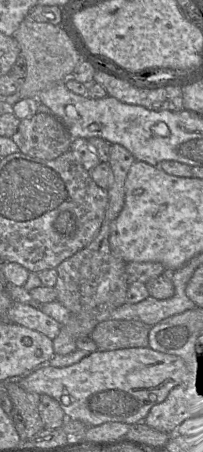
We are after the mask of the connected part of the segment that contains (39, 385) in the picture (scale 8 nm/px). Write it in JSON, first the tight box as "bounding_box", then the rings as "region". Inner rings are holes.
{"bounding_box":[16,347,186,426],"region":[[[132,347],[92,352],[79,362],[66,367],[54,367],[46,363],[16,381],[27,391],[40,396],[48,395],[58,401],[66,418],[79,420],[87,426],[97,426],[106,422],[137,424],[144,421],[149,410],[161,403],[170,390],[184,379],[185,374],[186,365],[182,358],[155,351],[150,347]]]}

